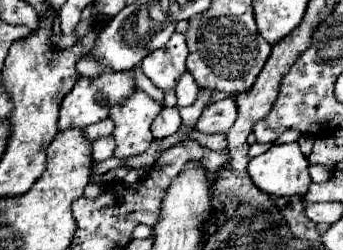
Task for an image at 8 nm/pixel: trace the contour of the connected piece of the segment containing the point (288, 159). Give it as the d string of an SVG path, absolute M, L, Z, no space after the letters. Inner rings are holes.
M298 143L272 145L260 157L250 159L248 173L254 185L272 197L302 197L312 183L308 159L302 155Z

